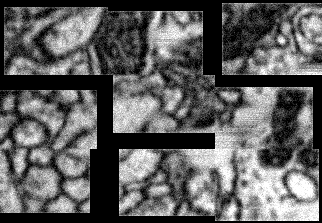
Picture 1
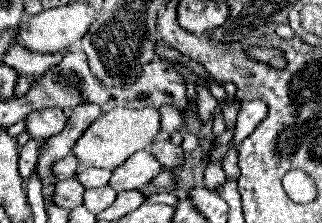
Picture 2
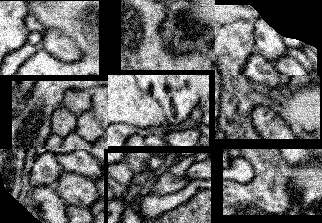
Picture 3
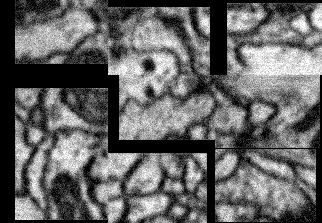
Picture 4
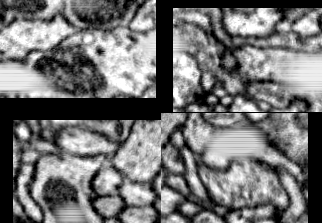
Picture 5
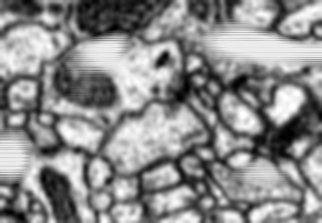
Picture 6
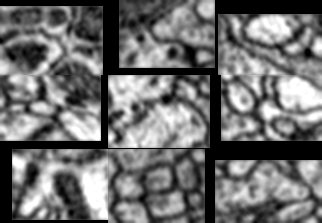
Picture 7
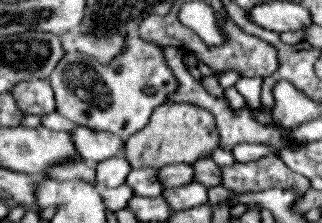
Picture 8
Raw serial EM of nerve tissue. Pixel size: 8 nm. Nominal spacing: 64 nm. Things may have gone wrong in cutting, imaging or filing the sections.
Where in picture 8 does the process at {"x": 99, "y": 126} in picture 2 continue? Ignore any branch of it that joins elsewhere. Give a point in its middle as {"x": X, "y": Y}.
{"x": 180, "y": 132}

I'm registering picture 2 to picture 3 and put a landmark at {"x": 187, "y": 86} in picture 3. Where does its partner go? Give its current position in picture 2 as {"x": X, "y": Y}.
{"x": 166, "y": 70}

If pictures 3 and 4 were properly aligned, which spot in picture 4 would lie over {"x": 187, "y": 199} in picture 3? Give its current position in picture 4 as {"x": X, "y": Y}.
{"x": 233, "y": 158}

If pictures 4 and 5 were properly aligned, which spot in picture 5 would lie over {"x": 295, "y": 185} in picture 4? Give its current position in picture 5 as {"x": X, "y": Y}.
{"x": 287, "y": 190}

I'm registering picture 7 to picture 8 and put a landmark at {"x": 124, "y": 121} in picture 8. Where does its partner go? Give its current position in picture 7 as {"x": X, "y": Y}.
{"x": 123, "y": 117}

